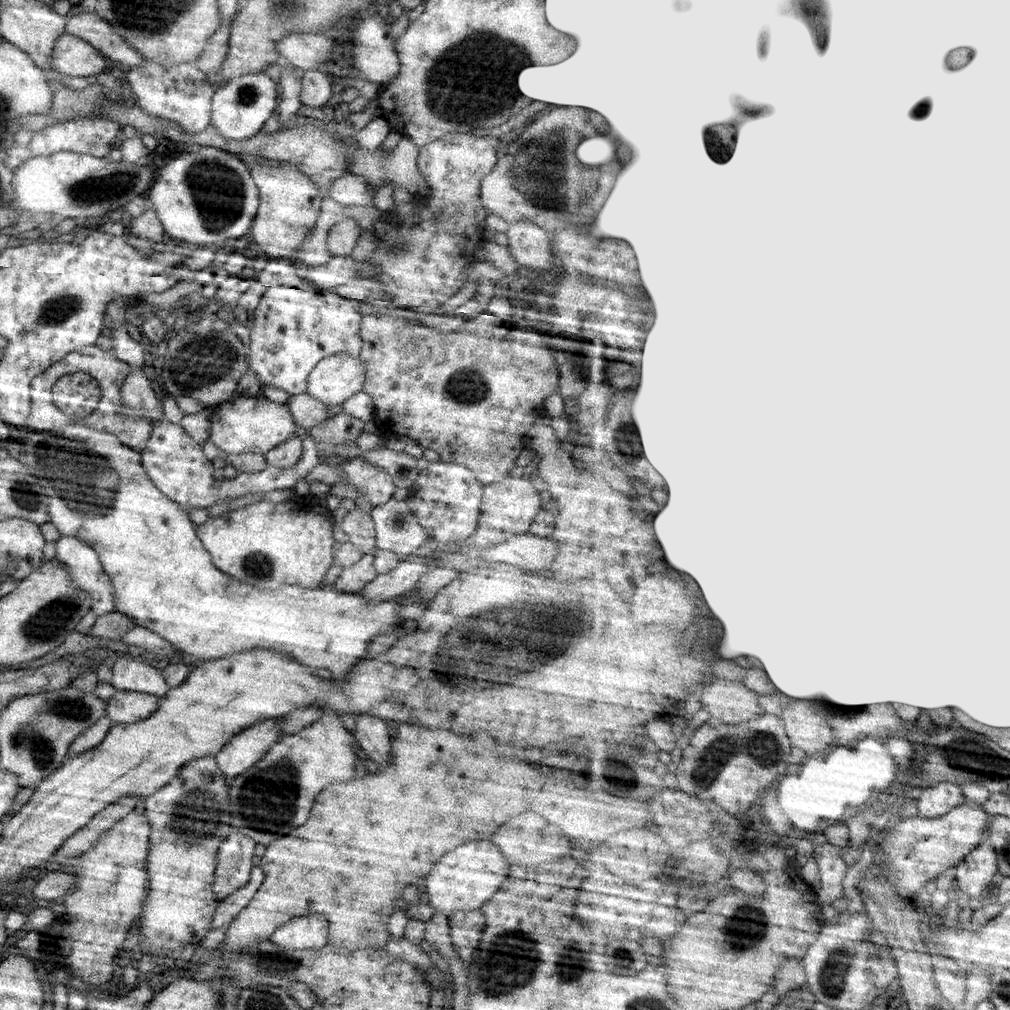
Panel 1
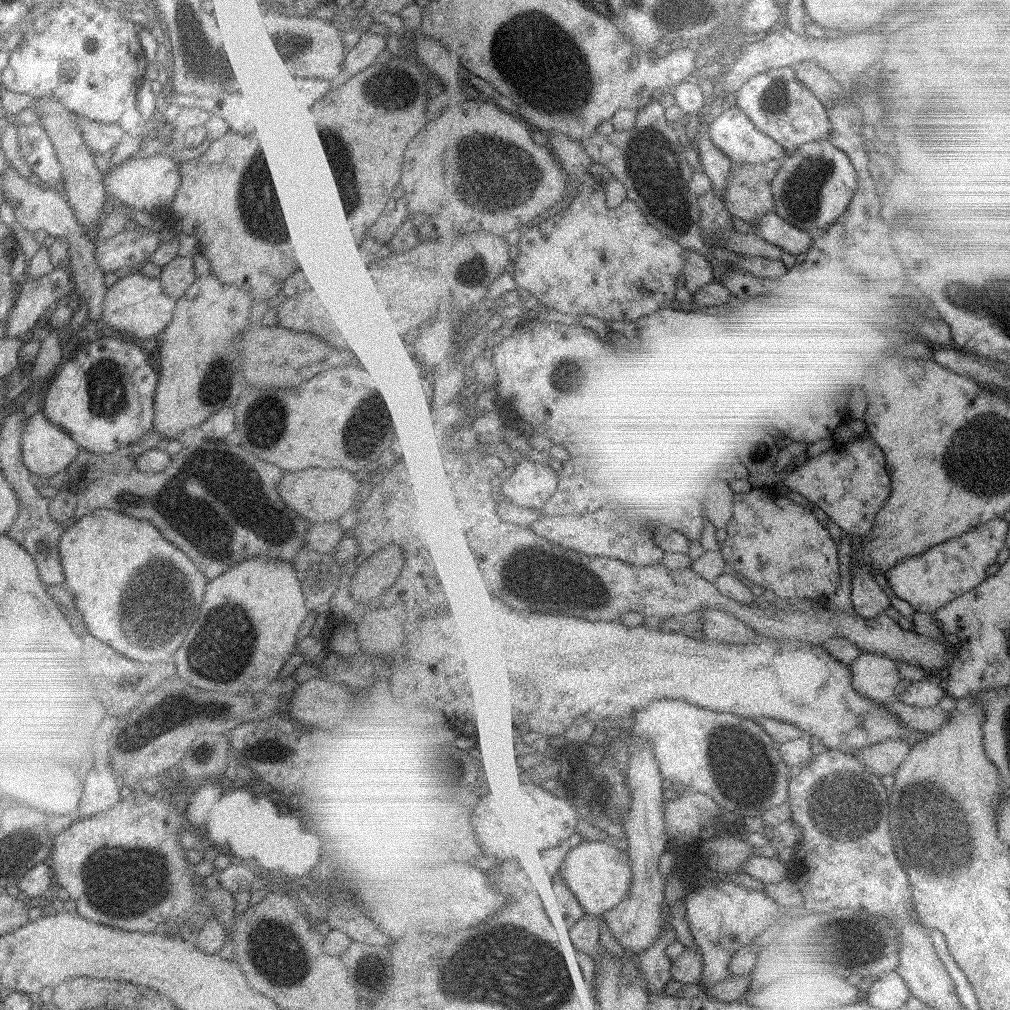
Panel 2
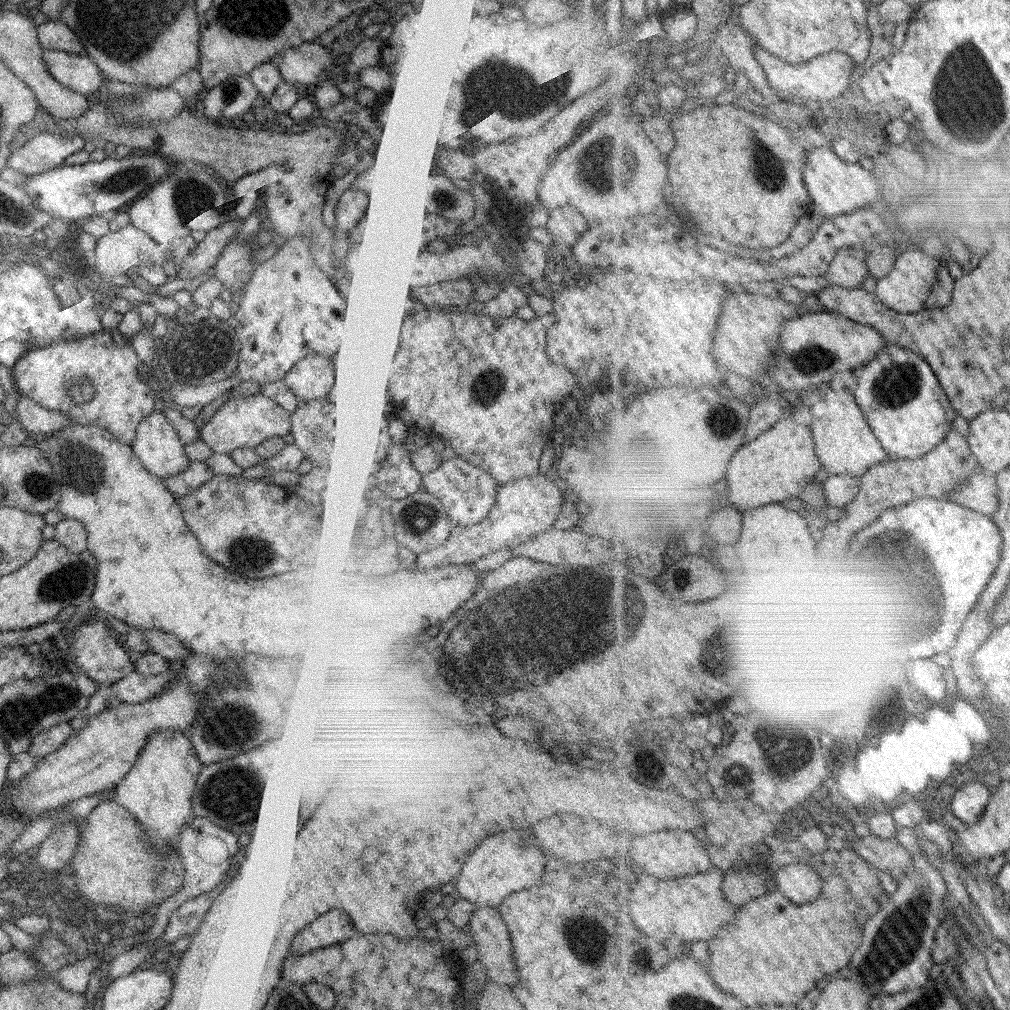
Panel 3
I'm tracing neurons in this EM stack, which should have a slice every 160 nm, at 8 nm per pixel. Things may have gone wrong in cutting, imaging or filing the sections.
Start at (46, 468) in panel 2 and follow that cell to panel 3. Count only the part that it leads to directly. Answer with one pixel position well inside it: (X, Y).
(999, 439)

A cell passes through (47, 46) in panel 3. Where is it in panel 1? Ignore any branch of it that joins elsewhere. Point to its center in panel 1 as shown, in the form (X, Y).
(92, 28)

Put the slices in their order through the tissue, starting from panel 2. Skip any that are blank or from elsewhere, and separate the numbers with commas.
2, 1, 3

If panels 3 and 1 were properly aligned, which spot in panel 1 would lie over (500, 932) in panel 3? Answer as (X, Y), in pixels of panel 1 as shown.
(481, 939)

